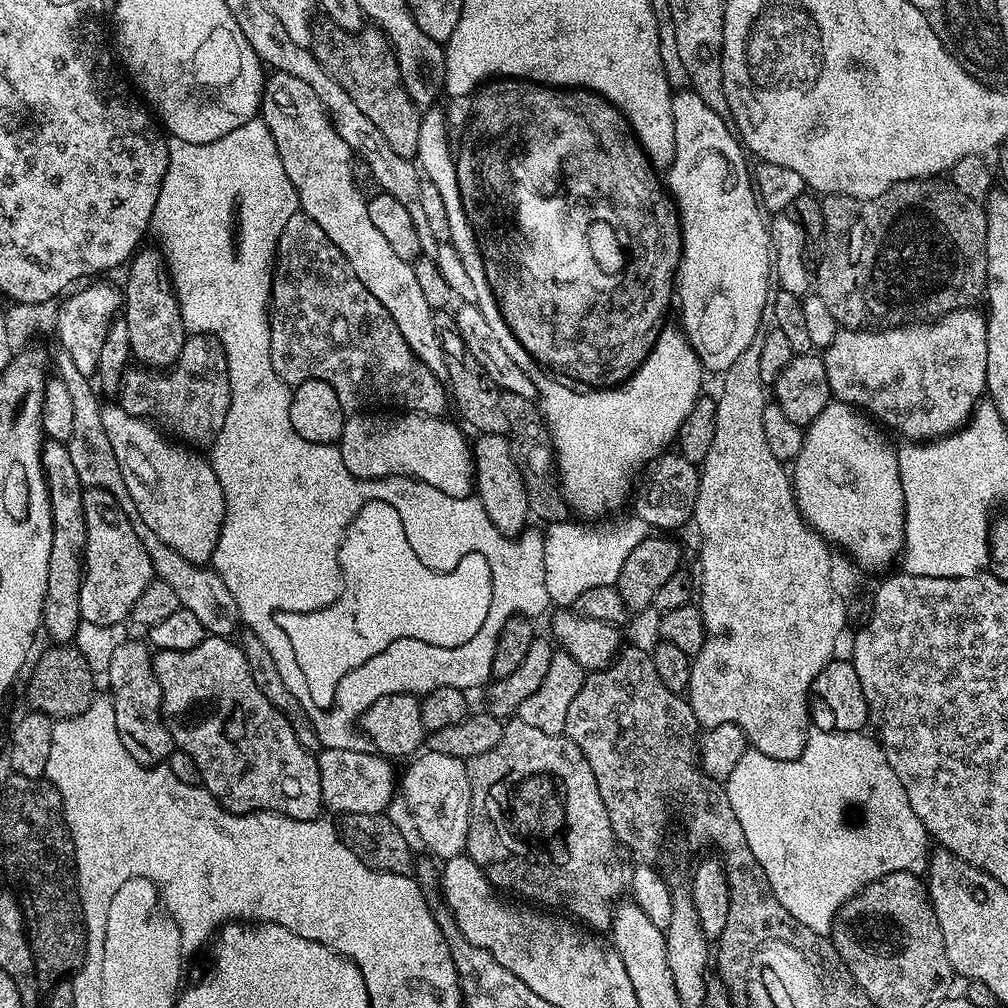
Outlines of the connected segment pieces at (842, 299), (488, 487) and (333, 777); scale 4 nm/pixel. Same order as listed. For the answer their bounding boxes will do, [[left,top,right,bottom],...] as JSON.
[[814,178,987,330],[471,434,530,538],[316,748,398,816]]

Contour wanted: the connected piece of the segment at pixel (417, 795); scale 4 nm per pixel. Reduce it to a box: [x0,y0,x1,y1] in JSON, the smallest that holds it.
[402,750,472,862]

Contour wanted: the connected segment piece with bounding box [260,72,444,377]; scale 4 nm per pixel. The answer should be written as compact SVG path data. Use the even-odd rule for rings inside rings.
M272 72L264 81L260 116L274 138L284 180L296 187L295 199L299 211L314 218L314 222L326 230L326 238L342 250L358 282L362 282L362 286L366 286L366 290L370 290L370 294L386 306L394 326L398 326L398 334L406 338L406 346L414 350L416 357L433 374L443 377L444 351L436 330L434 309L418 287L415 267L409 261L398 258L374 222L370 222L368 200L360 193L352 177L353 150L342 142L342 138L338 138L332 119L322 102L318 102L318 94L314 94L314 90L310 90L310 86L299 78Z

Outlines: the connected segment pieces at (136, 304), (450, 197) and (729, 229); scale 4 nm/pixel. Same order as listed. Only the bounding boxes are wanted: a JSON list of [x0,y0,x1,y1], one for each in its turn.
[[122,247,186,370],[415,110,538,373],[666,90,774,374]]

